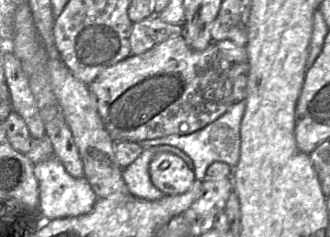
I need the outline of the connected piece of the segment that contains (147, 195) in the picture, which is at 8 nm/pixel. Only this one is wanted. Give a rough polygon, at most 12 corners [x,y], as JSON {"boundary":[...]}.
{"boundary":[[175,146],[144,148],[122,171],[131,195],[149,201],[165,195],[154,186],[149,164],[160,152],[179,156],[194,172],[191,158]]}

